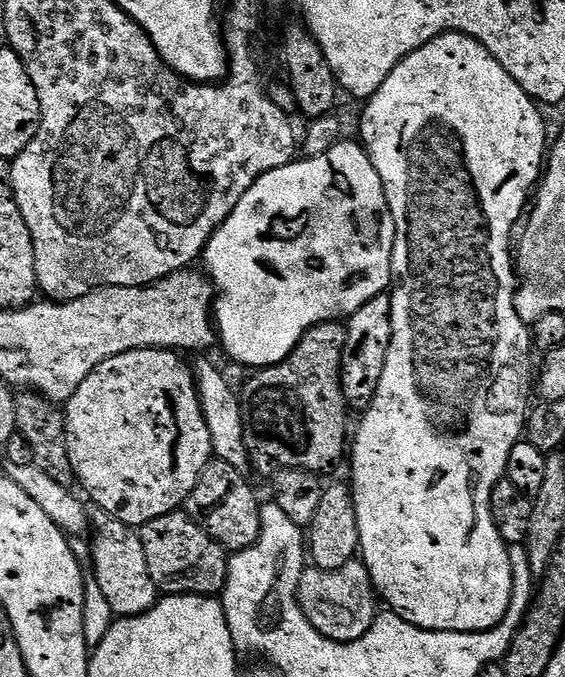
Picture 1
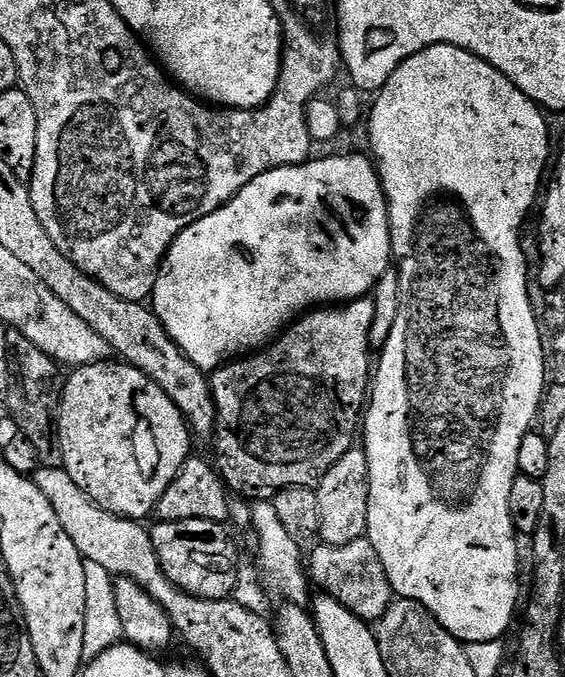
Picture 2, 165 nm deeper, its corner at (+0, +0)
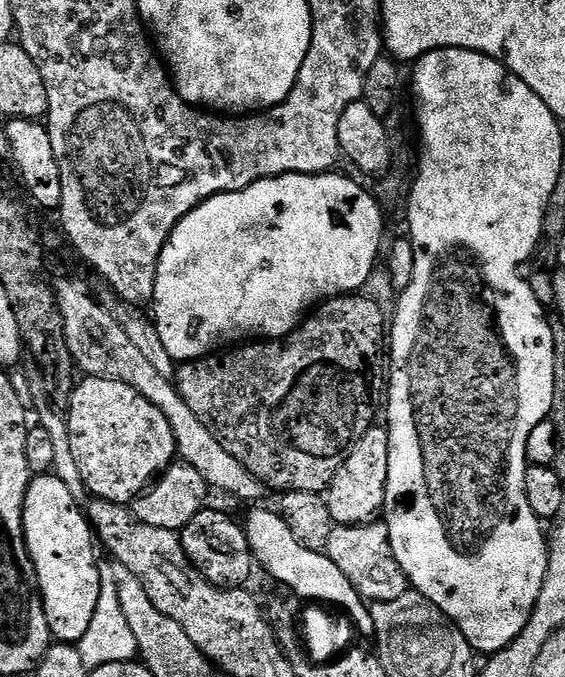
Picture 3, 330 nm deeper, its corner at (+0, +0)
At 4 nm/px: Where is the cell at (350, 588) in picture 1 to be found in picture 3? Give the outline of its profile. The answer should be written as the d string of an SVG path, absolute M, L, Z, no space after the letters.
M383 522L371 524L342 524L330 530L330 542L326 555L332 559L334 566L350 578L350 586L365 601L381 604L394 602L394 598L402 598L410 590L410 585L402 566L398 566L398 558L394 558L394 550L390 546L390 530Z

